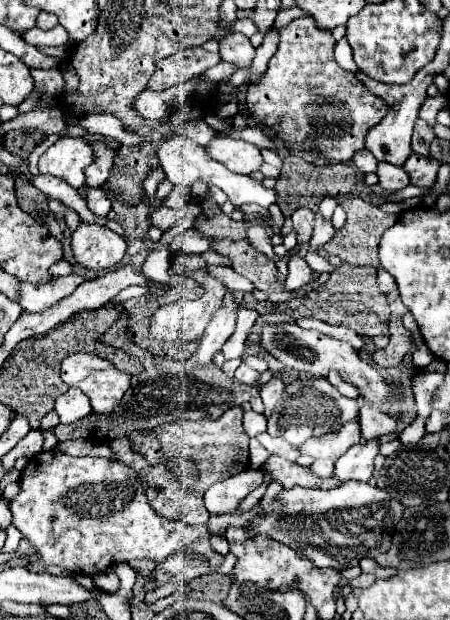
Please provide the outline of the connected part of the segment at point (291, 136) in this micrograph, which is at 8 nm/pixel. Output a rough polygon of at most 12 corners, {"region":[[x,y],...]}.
{"region":[[311,17],[279,29],[249,115],[351,161],[387,103]]}

